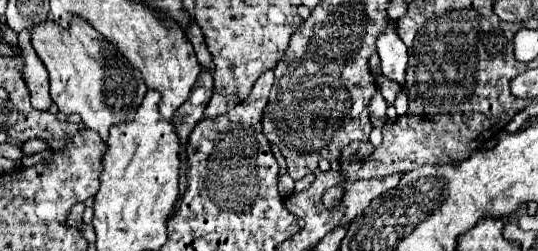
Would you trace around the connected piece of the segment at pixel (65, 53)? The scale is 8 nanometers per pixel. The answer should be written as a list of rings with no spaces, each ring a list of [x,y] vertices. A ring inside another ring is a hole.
[[[73,18],[69,30],[63,30],[57,22],[43,22],[35,26],[31,40],[49,72],[51,98],[61,114],[79,114],[85,128],[99,132],[103,142],[113,124],[131,122],[135,118],[147,92],[141,74],[85,20]]]

